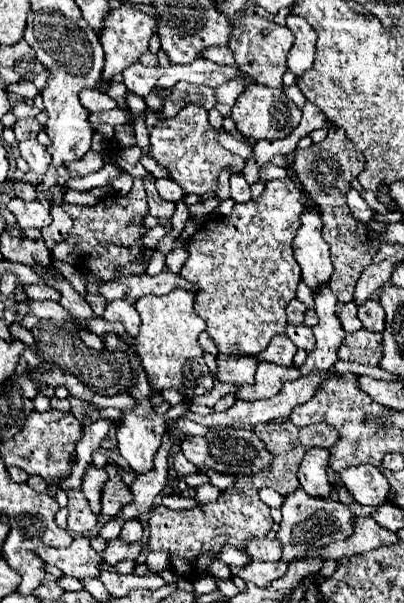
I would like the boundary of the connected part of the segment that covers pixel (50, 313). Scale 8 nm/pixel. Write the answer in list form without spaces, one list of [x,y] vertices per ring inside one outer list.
[[[27,301],[29,309],[33,315],[37,315],[39,319],[57,319],[57,321],[75,321],[67,309],[63,309],[57,301]]]

